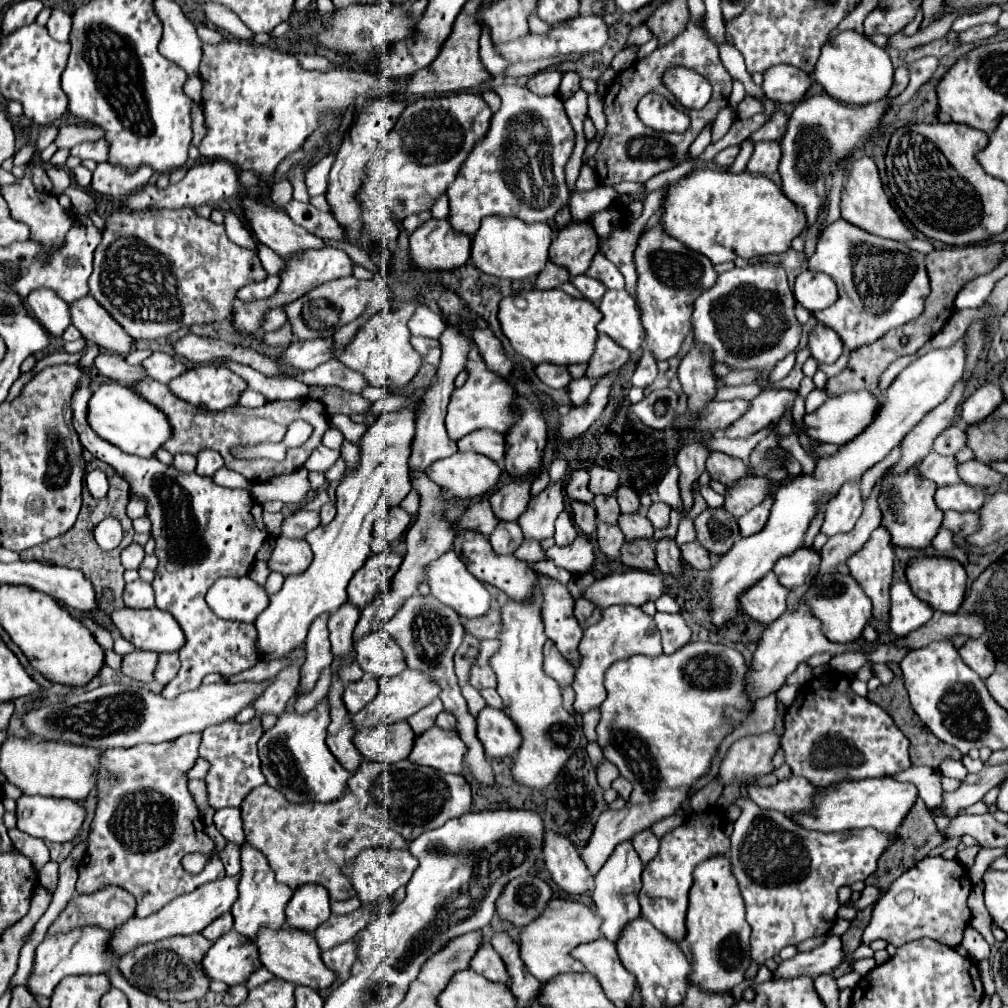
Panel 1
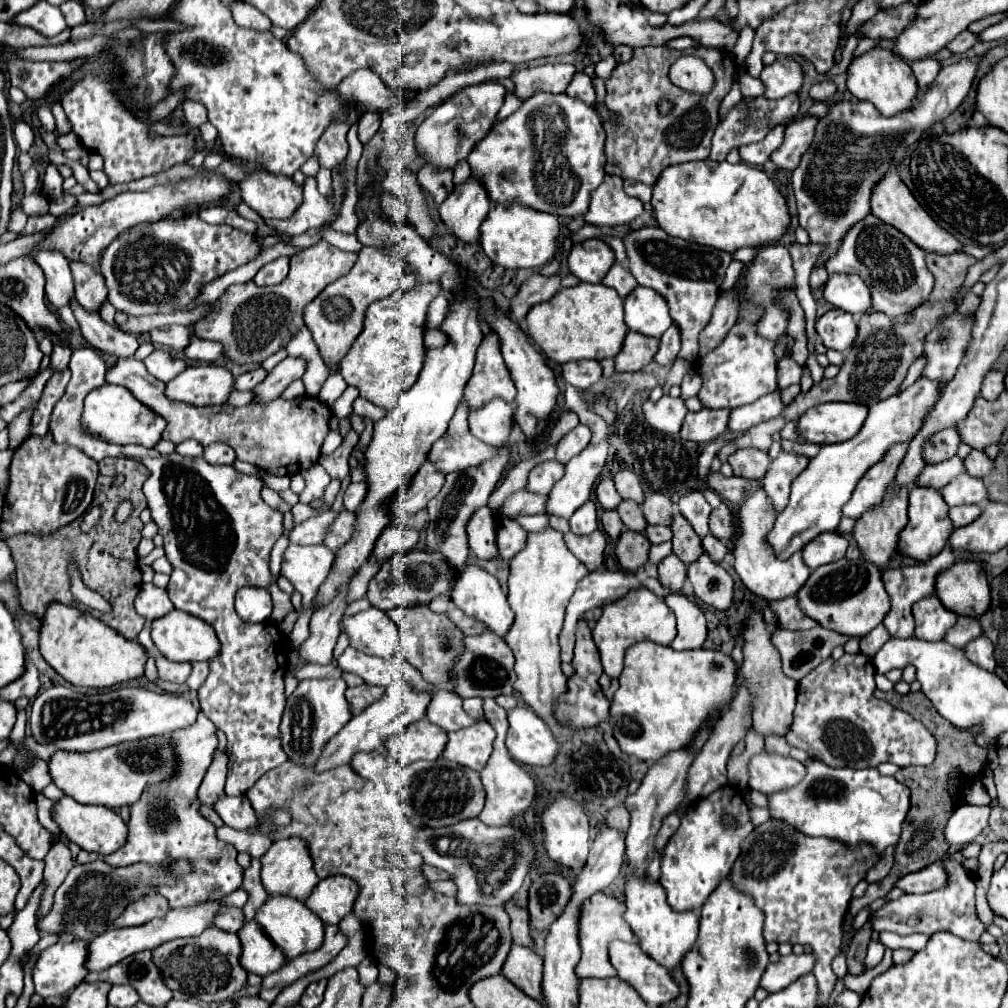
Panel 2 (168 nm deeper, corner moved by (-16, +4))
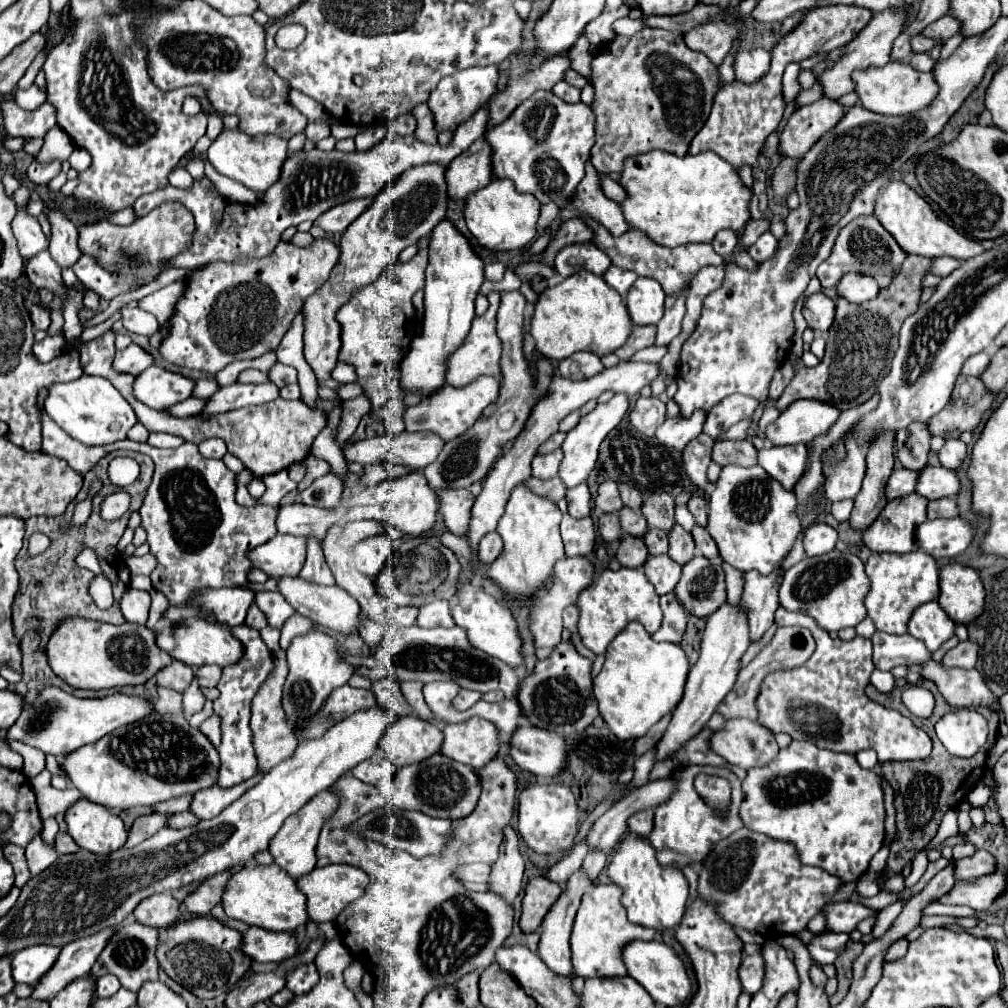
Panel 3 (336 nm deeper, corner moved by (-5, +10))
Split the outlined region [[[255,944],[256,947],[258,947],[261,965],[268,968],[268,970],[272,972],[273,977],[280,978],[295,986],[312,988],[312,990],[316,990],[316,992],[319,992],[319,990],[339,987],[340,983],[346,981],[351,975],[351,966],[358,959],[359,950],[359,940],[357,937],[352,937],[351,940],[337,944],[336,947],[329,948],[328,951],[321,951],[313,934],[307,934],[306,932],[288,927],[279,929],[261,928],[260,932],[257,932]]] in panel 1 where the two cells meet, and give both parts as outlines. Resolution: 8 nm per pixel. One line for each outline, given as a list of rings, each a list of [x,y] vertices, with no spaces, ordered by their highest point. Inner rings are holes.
[[[288,927],[279,929],[261,928],[260,932],[257,932],[255,944],[258,947],[261,965],[268,968],[273,977],[280,978],[295,986],[312,988],[316,992],[334,988],[337,980],[339,980],[337,972],[324,964],[321,950],[313,934]]]
[[[352,937],[351,940],[337,944],[336,947],[329,948],[328,951],[321,951],[324,964],[337,972],[339,980],[334,987],[339,987],[340,983],[350,977],[351,966],[358,959],[359,940]]]

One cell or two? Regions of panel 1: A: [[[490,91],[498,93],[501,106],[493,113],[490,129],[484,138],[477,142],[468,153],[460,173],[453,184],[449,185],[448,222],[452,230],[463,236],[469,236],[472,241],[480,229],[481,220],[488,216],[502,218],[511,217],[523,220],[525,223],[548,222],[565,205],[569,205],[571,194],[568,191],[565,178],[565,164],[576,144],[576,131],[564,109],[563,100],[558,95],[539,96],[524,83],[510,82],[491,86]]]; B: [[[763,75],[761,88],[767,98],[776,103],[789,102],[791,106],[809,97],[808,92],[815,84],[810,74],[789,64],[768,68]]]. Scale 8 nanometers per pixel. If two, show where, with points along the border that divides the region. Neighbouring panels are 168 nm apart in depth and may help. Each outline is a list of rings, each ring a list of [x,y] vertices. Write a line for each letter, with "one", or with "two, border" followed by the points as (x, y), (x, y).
A: one
B: one

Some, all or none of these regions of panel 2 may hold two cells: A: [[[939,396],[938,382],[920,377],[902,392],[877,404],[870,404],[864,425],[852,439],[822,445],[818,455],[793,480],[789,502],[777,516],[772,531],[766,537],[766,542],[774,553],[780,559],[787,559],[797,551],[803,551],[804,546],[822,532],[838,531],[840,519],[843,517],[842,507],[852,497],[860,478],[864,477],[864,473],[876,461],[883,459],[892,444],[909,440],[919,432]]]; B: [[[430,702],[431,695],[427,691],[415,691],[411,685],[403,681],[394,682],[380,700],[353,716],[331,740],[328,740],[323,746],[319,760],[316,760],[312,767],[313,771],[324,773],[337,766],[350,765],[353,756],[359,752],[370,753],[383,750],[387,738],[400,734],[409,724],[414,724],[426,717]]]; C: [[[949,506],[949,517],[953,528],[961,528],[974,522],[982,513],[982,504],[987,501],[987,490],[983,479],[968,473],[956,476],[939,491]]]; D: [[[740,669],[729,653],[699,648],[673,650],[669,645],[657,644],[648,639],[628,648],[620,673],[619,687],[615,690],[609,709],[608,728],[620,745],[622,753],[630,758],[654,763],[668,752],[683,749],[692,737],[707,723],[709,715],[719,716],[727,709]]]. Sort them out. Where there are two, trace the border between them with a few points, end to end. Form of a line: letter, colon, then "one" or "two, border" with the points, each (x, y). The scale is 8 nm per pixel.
A: one
B: one
C: two, border (981, 506), (971, 503), (949, 507)
D: one

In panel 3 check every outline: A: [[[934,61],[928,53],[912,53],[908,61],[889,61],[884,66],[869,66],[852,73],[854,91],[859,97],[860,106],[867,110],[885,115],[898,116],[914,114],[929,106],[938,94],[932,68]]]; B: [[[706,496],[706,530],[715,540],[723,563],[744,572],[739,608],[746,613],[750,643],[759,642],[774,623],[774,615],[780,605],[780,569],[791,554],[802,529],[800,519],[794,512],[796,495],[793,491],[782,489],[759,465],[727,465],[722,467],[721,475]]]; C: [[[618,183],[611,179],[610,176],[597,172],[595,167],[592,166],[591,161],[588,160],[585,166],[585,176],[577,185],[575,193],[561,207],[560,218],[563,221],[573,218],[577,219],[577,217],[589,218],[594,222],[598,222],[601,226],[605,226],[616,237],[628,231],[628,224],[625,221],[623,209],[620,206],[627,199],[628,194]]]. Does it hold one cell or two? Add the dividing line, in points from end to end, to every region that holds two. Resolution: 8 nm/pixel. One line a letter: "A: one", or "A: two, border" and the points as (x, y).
A: two, border (908, 60), (909, 64), (918, 71), (931, 72)
B: two, border (779, 571), (777, 570), (769, 576), (763, 576), (754, 569), (744, 573)
C: two, border (601, 174), (600, 187), (602, 191), (619, 204)

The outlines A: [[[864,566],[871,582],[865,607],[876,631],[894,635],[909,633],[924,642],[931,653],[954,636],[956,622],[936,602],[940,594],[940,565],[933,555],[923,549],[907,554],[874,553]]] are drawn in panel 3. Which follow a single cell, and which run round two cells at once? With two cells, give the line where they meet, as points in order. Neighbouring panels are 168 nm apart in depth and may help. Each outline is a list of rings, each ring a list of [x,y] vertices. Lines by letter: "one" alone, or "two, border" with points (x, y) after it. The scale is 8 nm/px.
A: two, border (935, 601), (922, 603), (912, 612), (906, 623), (908, 632)

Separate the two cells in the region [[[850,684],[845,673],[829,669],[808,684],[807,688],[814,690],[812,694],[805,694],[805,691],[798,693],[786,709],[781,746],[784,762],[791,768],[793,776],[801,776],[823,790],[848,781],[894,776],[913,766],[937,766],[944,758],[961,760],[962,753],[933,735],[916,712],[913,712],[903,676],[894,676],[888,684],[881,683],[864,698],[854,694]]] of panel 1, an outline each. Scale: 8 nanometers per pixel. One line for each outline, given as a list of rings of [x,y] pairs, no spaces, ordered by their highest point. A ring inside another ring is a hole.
[[[829,669],[821,677],[816,677],[811,683],[808,684],[807,688],[812,688],[814,692],[812,694],[805,694],[805,691],[798,693],[796,699],[788,708],[786,709],[786,714],[784,714],[784,736],[782,736],[781,746],[784,750],[784,762],[788,764],[791,768],[791,774],[793,776],[801,776],[808,780],[808,783],[816,786],[819,790],[831,786],[837,786],[840,783],[845,783],[848,781],[866,780],[874,777],[883,776],[894,776],[903,770],[908,770],[908,768],[913,767],[910,755],[909,755],[909,740],[904,736],[902,731],[897,728],[896,723],[892,720],[891,716],[886,713],[883,708],[876,705],[875,702],[869,700],[868,697],[860,697],[854,694],[851,688],[851,682],[849,681],[845,673],[840,673],[835,670]]]
[[[894,676],[888,684],[880,684],[876,689],[868,692],[867,697],[870,701],[875,702],[876,705],[883,708],[887,714],[889,714],[896,723],[896,726],[906,738],[909,740],[909,755],[913,766],[937,766],[944,758],[953,758],[955,760],[961,760],[962,753],[957,748],[945,744],[942,740],[939,740],[936,735],[933,735],[932,731],[929,731],[928,727],[920,717],[913,712],[912,704],[908,695],[908,690],[905,688],[903,676]]]

